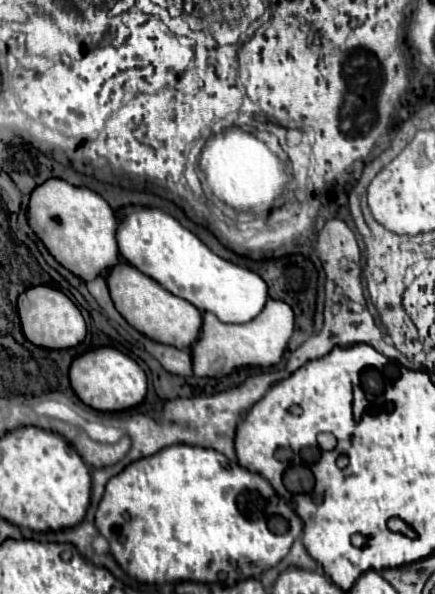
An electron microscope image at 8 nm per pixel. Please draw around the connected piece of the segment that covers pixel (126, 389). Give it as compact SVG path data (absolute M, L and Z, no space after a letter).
M104 346L78 356L70 364L70 386L86 406L100 412L116 412L140 404L146 396L148 384L144 370L130 356L122 354L116 348Z

